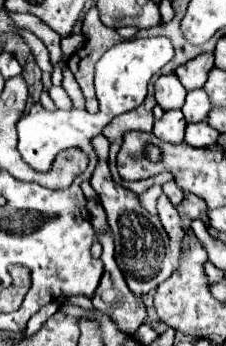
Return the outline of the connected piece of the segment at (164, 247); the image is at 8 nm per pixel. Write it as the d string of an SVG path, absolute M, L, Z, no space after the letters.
M98 136L92 140L92 144L98 152L100 162L98 162L98 168L96 168L90 184L98 192L102 206L106 210L106 216L108 216L108 224L112 228L114 244L116 244L116 262L118 262L120 270L124 272L124 278L126 278L130 290L136 296L142 296L142 294L150 292L152 288L158 288L172 274L170 238L168 238L160 218L142 208L142 204L138 202L138 194L134 194L132 190L126 190L124 186L114 184L108 164L106 164L108 140L104 136Z

